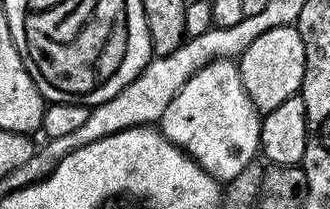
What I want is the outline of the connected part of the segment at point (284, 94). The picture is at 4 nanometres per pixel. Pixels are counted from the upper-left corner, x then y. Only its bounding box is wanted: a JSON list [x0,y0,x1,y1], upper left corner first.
[238,25,306,110]

